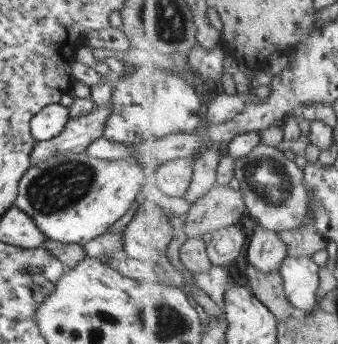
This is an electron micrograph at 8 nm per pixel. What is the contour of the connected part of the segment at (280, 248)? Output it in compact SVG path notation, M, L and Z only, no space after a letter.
M256 223L251 232L247 253L249 264L265 273L280 271L289 255L288 245L282 236Z

